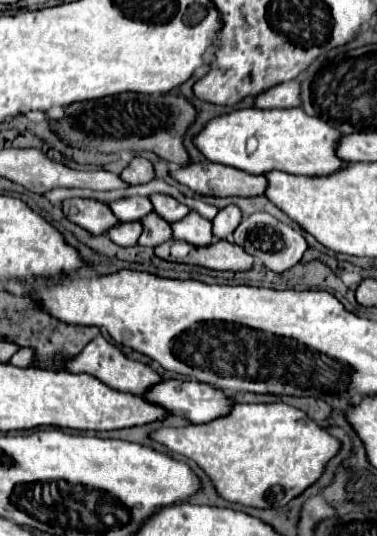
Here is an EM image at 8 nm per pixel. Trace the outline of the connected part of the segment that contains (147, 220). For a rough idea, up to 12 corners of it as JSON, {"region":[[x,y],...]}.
{"region":[[155,212],[141,218],[139,246],[159,246],[173,232]]}

